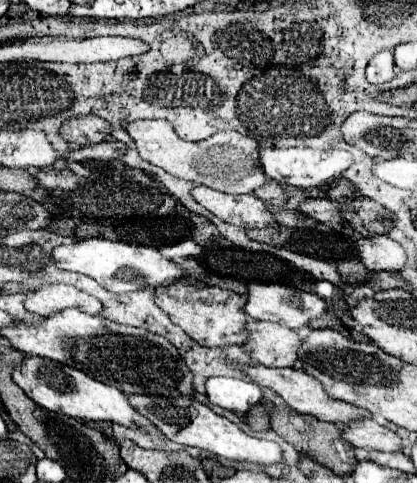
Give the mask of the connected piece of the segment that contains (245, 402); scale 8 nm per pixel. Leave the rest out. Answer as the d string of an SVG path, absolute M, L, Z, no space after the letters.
M223 376L209 378L205 384L205 392L211 404L233 412L247 412L263 398L261 388L257 384L239 378L223 378Z

